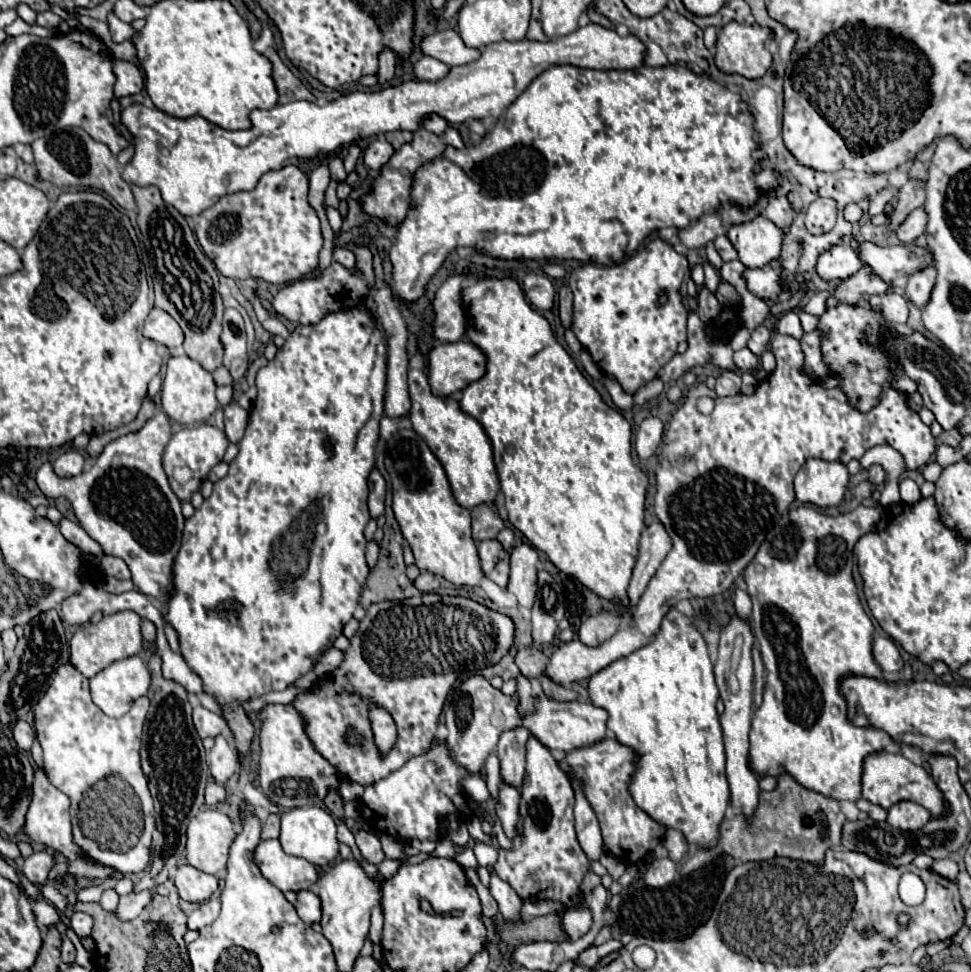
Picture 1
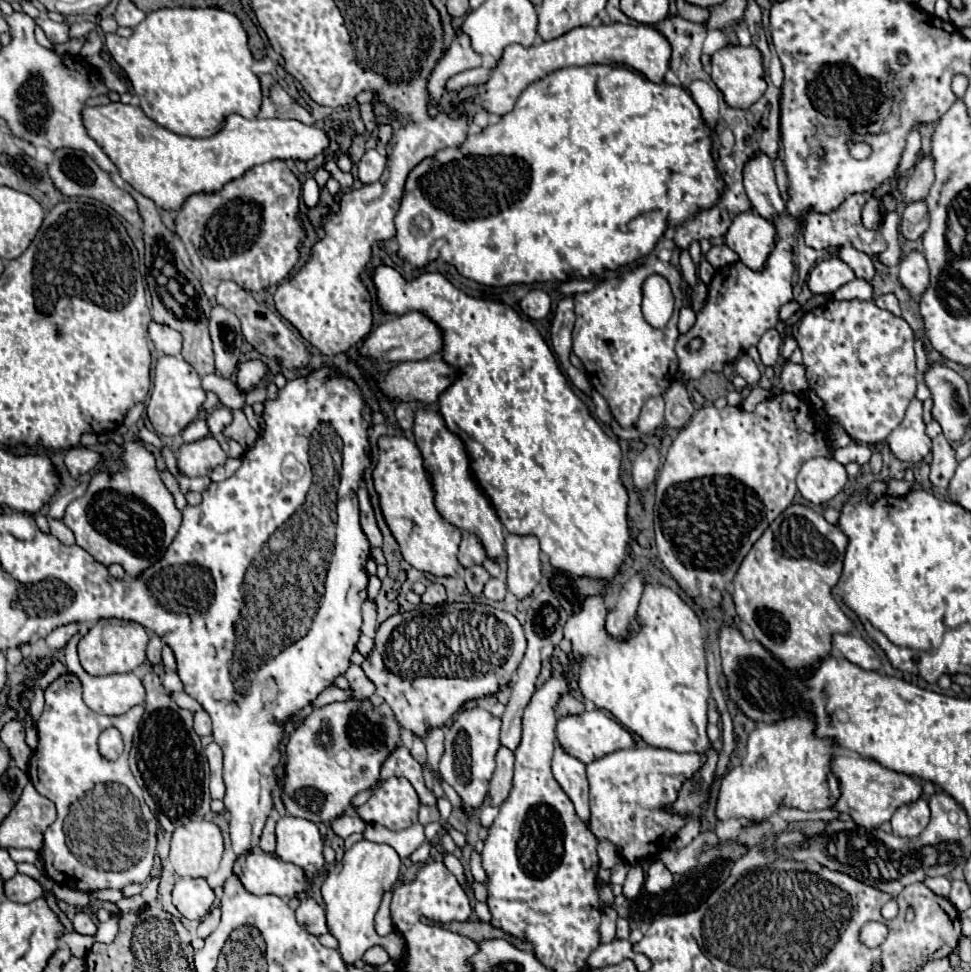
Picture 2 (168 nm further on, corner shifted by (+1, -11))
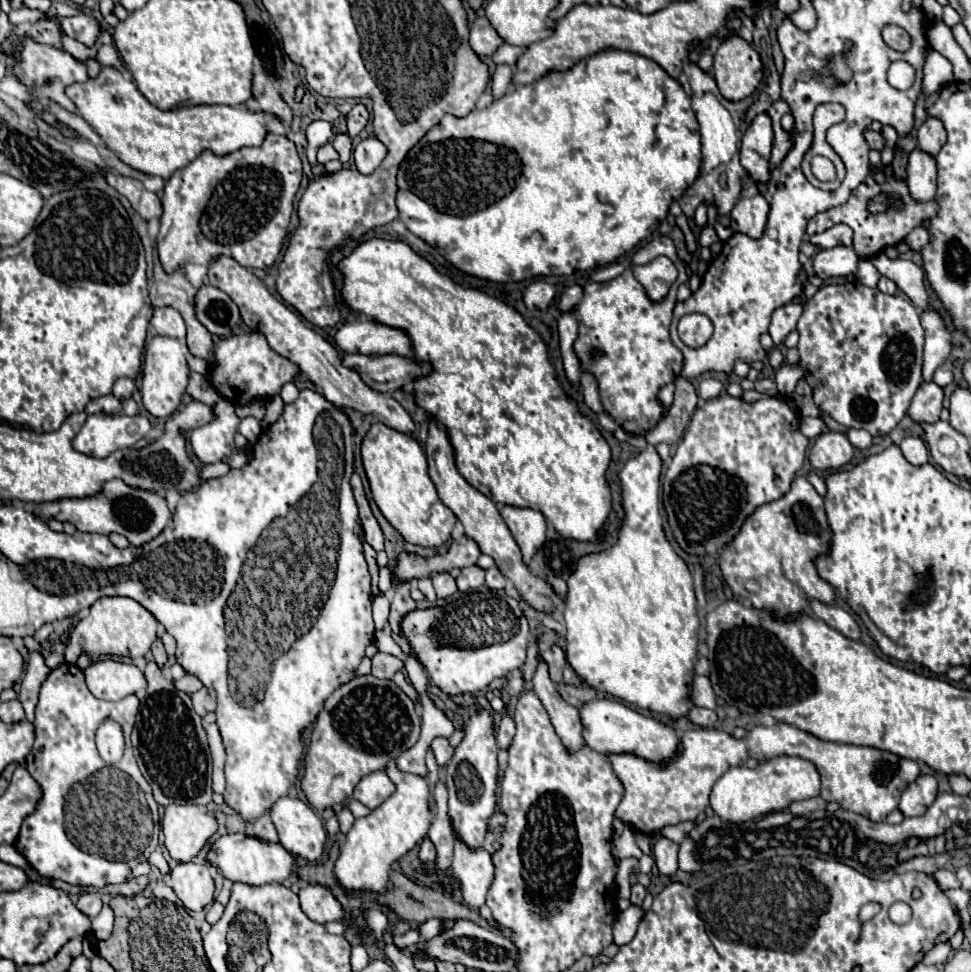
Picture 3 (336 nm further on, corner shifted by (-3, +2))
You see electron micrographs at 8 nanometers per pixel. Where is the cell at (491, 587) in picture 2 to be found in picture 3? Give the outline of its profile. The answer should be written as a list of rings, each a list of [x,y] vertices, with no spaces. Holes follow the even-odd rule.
[[[494,566],[494,568],[488,568],[486,570],[486,584],[488,584],[488,588],[492,588],[492,590],[500,590],[500,588],[504,588],[504,584],[506,584],[506,578],[500,574],[500,570]]]

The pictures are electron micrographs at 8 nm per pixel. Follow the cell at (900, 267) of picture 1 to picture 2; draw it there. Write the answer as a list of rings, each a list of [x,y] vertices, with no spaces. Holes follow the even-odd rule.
[[[844,245],[844,247],[840,247],[840,259],[844,259],[844,263],[848,263],[852,267],[852,271],[856,273],[858,279],[864,279],[864,281],[874,279],[874,275],[876,275],[874,261],[866,253],[854,249],[852,245]]]

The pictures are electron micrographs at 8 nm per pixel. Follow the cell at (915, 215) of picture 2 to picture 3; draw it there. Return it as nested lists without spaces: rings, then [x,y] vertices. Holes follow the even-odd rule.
[[[914,148],[908,158],[906,184],[910,194],[918,202],[932,200],[936,194],[936,160],[932,154]]]

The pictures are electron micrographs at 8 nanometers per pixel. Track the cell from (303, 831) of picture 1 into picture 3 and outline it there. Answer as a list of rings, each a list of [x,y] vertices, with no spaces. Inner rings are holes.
[[[284,796],[270,808],[272,824],[278,830],[280,844],[294,856],[314,862],[322,856],[326,830],[322,818],[300,798]]]

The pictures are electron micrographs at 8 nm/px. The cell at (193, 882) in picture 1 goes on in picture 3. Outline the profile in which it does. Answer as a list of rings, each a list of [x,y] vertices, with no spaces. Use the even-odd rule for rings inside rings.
[[[180,862],[172,872],[172,888],[186,910],[200,912],[214,898],[214,880],[206,864]]]

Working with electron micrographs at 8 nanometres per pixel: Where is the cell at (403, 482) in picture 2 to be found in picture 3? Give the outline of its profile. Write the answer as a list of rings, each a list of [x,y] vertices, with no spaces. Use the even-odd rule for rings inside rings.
[[[382,422],[372,424],[362,440],[362,464],[376,506],[404,536],[406,542],[418,546],[442,546],[450,538],[456,516],[438,498],[436,488],[428,476],[424,450],[412,436],[396,432]]]

